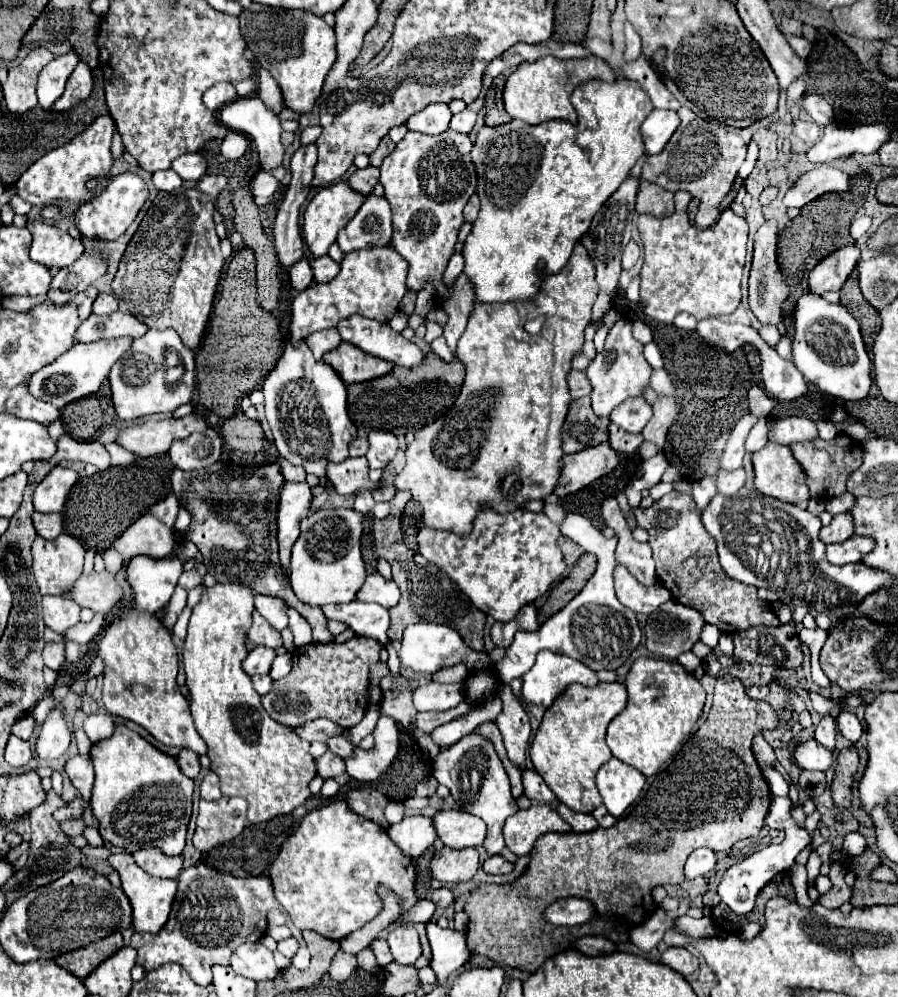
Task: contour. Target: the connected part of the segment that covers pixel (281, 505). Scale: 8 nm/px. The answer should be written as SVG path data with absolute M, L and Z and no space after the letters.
M285 482L277 502L277 540L279 558L289 568L289 554L293 542L299 538L299 524L311 510L311 488L305 482Z

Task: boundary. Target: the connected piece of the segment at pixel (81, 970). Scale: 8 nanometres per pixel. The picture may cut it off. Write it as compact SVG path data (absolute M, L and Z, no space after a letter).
M115 932L111 934L109 938L105 940L99 940L99 942L93 942L89 946L83 946L79 950L73 950L69 954L61 954L55 964L69 970L71 974L75 974L77 978L85 980L105 958L113 956L119 948L123 946L123 938L121 938L121 932Z

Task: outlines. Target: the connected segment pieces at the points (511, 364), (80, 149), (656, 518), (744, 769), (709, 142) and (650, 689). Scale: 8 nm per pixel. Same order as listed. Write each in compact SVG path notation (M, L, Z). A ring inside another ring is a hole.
M575 244L567 266L559 274L547 276L541 290L549 290L549 294L541 294L535 302L475 304L455 352L467 370L461 394L445 418L417 430L415 440L407 446L407 466L395 476L395 486L397 490L409 490L423 506L423 524L429 528L467 536L481 508L513 512L529 500L547 498L559 484L563 468L561 428L573 400L567 374L573 356L585 342L583 316L587 316L587 322L591 320L591 308L599 292L595 266L583 244Z
M109 114L99 116L91 126L87 126L81 134L77 134L67 144L51 150L49 154L41 156L35 164L31 164L19 178L17 194L37 206L47 206L53 202L71 202L71 204L85 204L97 198L109 184L111 168L113 168L113 154L111 154L111 140L113 140L115 122ZM97 180L99 184L89 190L87 182Z
M669 492L647 510L637 508L635 516L637 524L649 534L657 576L677 602L695 608L705 622L715 624L725 634L749 630L753 626L779 626L779 618L773 614L771 604L757 596L757 588L741 584L723 572L715 540L705 530L701 510L693 502L691 494Z
M731 674L717 678L713 704L707 720L681 746L673 760L655 776L651 786L645 790L641 800L633 806L633 810L627 816L619 818L617 824L611 828L597 828L583 834L547 832L541 838L537 838L529 854L529 866L515 882L481 882L475 890L471 890L471 896L463 908L469 916L467 948L473 954L483 954L495 962L533 972L541 968L545 960L553 958L553 954L573 946L577 938L583 938L587 934L615 932L619 926L635 928L643 924L657 910L651 896L653 888L659 884L681 884L685 860L695 848L707 846L713 852L727 852L735 842L759 834L769 812L771 790L767 780L763 778L759 764L755 764L751 740L755 734L763 730L773 730L777 726L779 716L769 702L747 698L741 680ZM561 898L589 900L597 910L597 918L577 928L559 928L551 922L545 922L545 908Z
M681 108L677 114L681 118L679 128L661 154L647 158L641 178L655 182L669 192L687 190L693 198L699 198L701 204L697 210L697 228L709 228L717 220L721 200L731 190L737 170L745 160L747 144L739 134L729 134L729 126L719 124L717 120L703 120L687 108Z
M637 658L625 678L625 686L629 700L623 712L609 722L607 746L617 760L651 776L693 730L705 704L705 690L679 662L659 658Z

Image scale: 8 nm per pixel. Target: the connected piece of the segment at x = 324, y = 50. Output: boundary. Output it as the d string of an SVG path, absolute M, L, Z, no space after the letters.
M251 4L245 8L239 14L239 22L247 48L281 86L285 108L293 108L301 114L309 112L321 94L327 72L337 60L333 28L321 16L311 12L271 8L263 4Z

